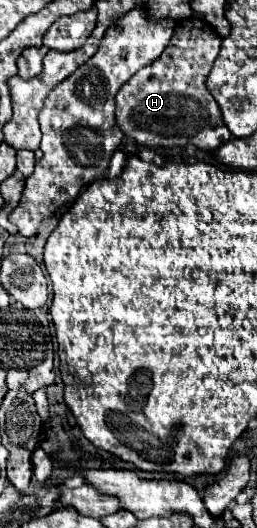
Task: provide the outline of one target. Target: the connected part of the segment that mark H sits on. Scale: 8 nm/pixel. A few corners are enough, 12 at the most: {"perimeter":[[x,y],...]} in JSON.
{"perimeter":[[199,17],[117,93],[143,147],[231,139],[205,77],[219,37]]}

